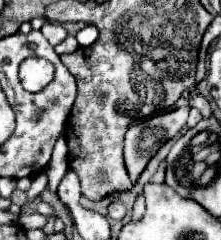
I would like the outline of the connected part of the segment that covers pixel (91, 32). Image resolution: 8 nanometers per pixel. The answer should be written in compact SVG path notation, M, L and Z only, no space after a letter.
M86 24L82 30L78 30L76 34L76 40L80 46L88 46L88 44L94 44L98 38L98 28L94 24Z

